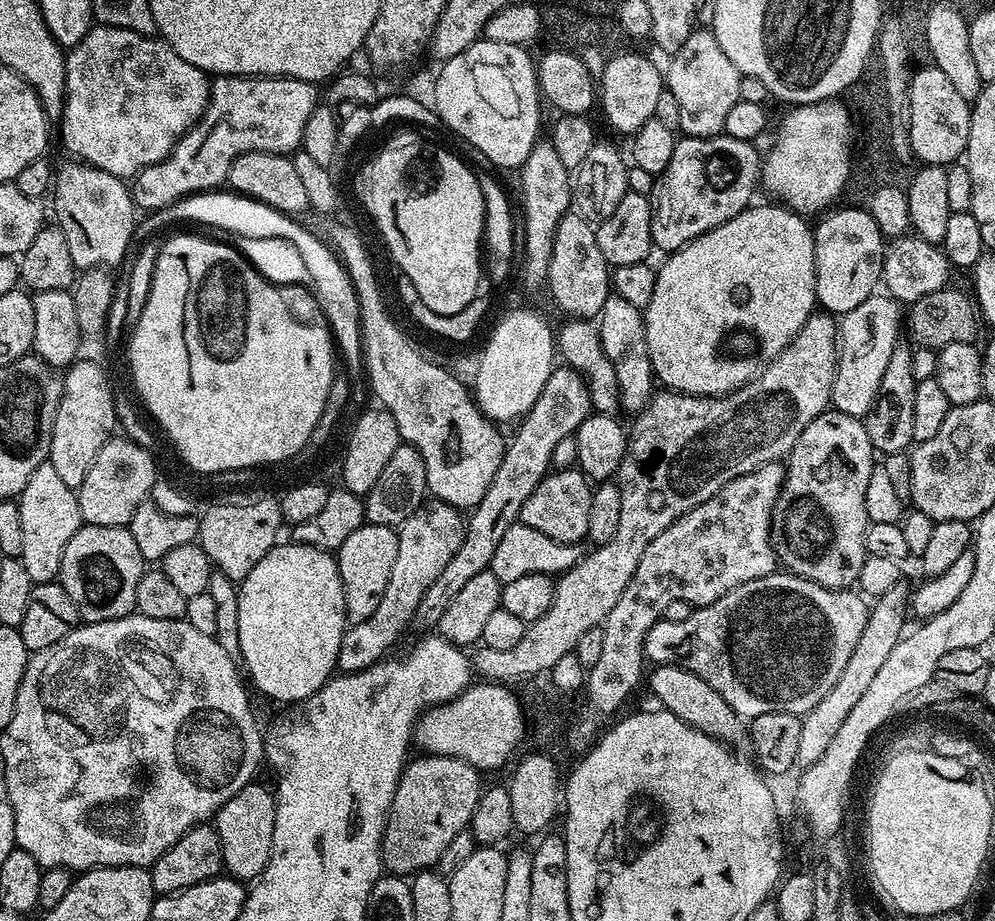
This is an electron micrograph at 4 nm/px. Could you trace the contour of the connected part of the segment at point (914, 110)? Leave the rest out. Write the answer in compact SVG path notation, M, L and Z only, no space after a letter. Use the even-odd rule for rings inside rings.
M925 66L912 76L908 85L910 94L910 142L912 155L921 165L938 164L951 166L961 159L968 150L970 101L962 98L946 74L935 66Z

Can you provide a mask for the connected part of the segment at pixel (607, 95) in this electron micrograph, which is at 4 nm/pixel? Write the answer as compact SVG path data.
M624 52L612 57L598 77L598 100L604 103L604 116L620 132L635 134L647 120L653 119L658 106L658 94L666 90L666 80L644 56Z

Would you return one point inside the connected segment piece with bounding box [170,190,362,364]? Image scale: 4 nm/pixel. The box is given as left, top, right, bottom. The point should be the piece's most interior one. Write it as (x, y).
(338, 299)

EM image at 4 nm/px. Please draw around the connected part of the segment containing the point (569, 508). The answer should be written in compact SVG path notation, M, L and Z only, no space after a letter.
M579 467L549 471L542 482L534 486L534 494L530 494L526 502L522 502L519 523L530 526L530 530L546 534L546 538L554 538L554 542L580 544L590 530L592 490L593 485Z

